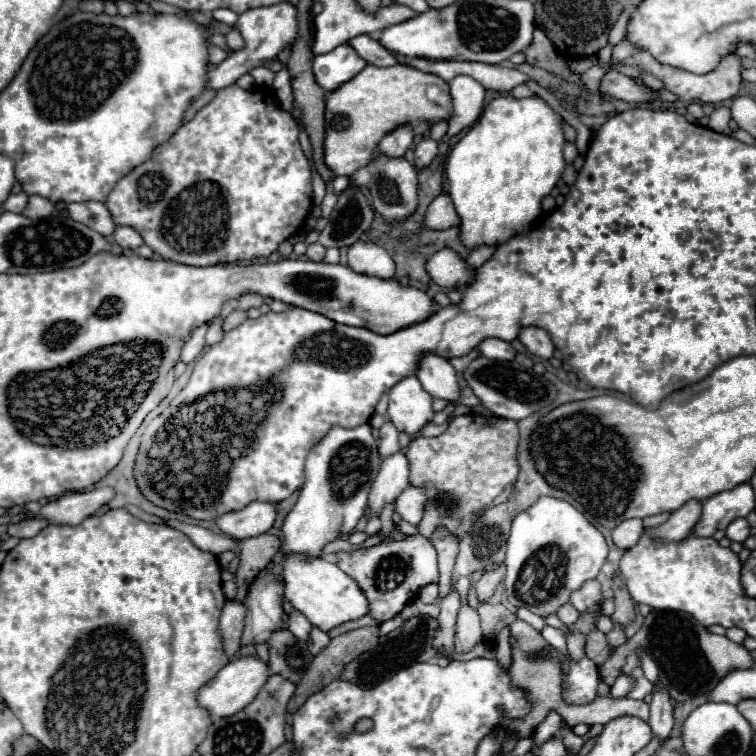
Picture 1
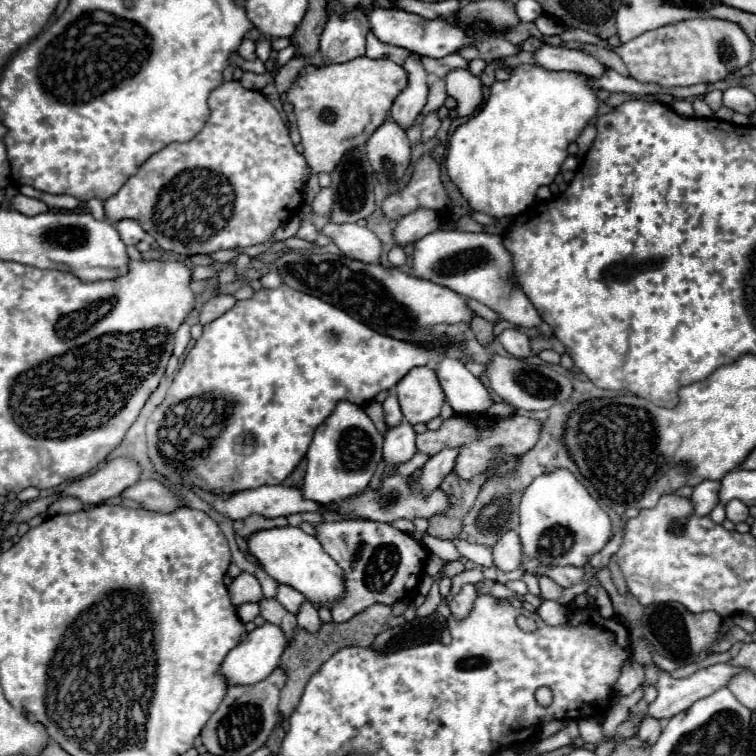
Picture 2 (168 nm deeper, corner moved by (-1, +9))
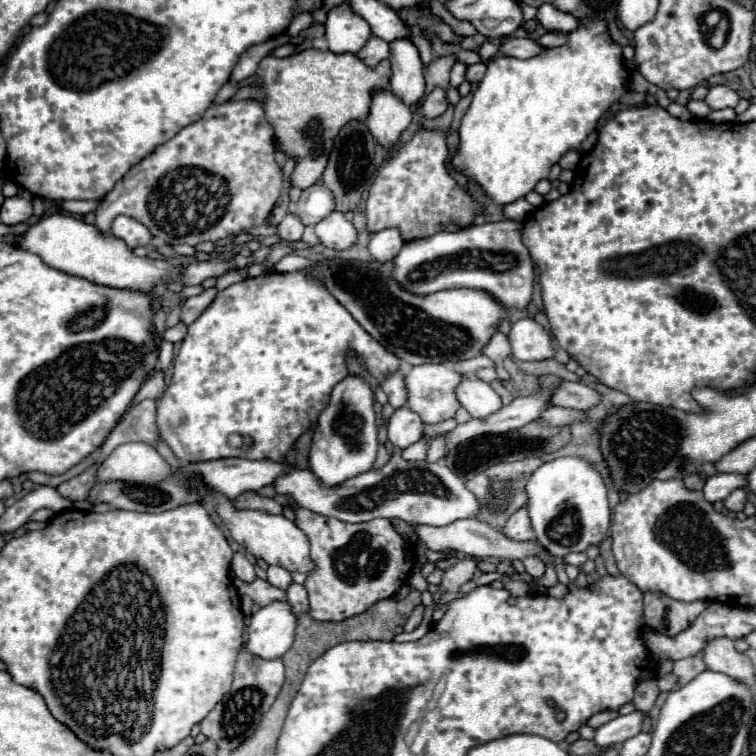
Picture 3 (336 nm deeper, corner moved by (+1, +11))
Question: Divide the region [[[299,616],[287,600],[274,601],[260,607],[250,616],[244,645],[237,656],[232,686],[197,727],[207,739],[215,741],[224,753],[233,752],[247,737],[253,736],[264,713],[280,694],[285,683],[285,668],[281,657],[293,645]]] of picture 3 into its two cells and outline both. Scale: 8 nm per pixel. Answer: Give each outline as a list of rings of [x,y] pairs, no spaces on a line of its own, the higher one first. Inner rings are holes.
[[[287,600],[260,607],[246,627],[247,652],[266,660],[281,658],[293,645],[299,616]]]
[[[241,646],[234,668],[232,686],[222,700],[200,721],[197,729],[200,733],[215,741],[224,753],[233,752],[247,737],[253,736],[264,713],[270,709],[280,694],[285,683],[285,668],[282,658],[274,660],[262,659],[247,652]]]

